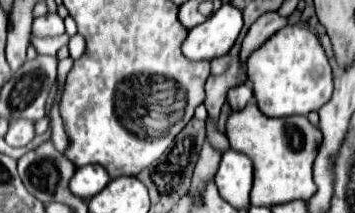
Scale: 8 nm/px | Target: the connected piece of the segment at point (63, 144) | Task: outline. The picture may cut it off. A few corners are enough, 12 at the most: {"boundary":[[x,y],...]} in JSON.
{"boundary":[[52,106],[52,142],[58,152],[66,152],[68,138],[60,112]]}

